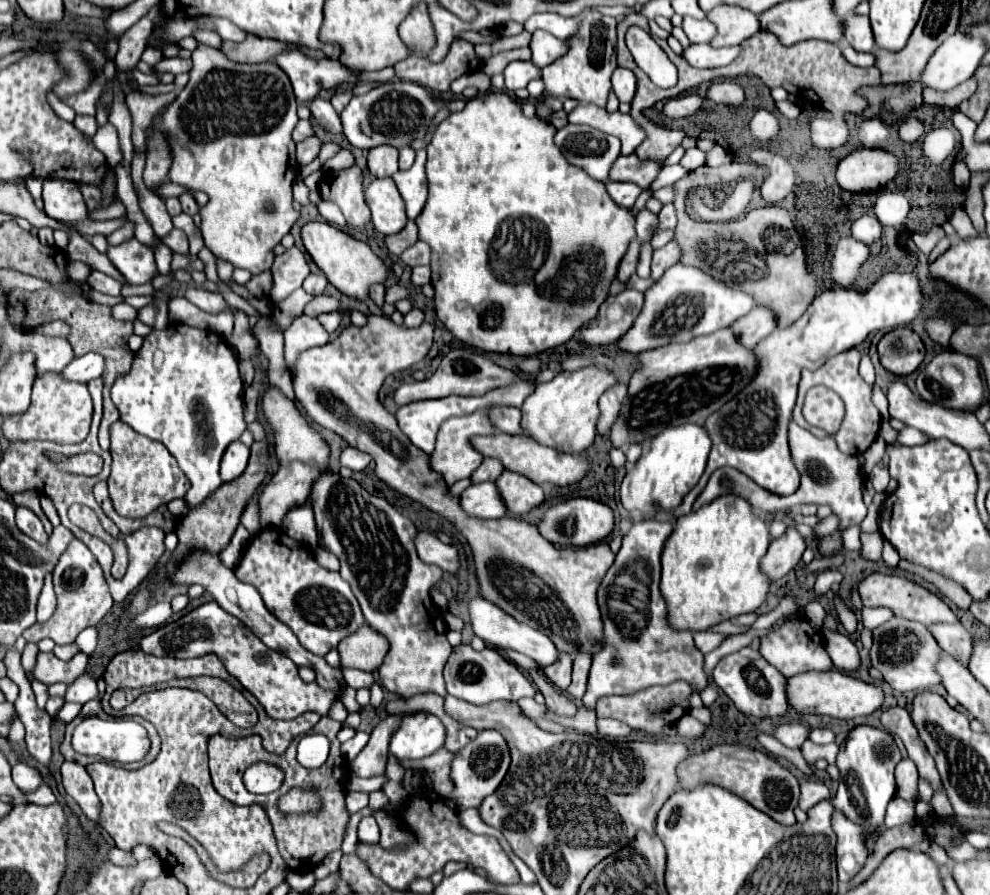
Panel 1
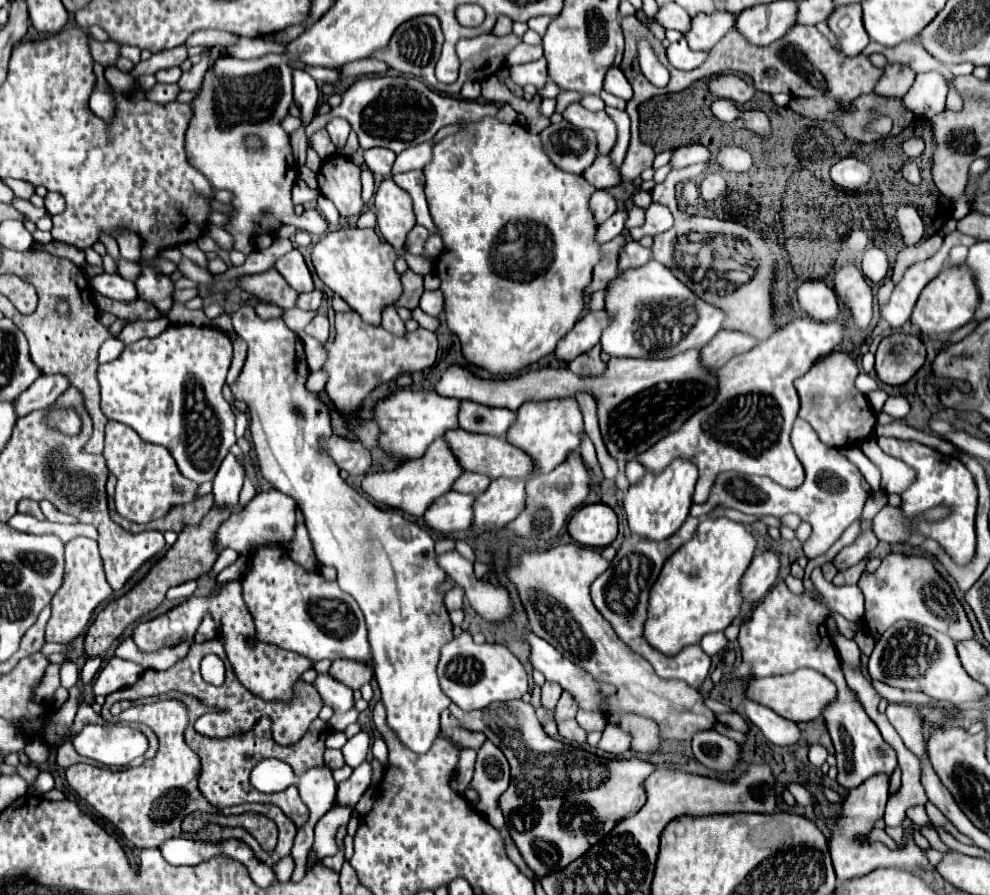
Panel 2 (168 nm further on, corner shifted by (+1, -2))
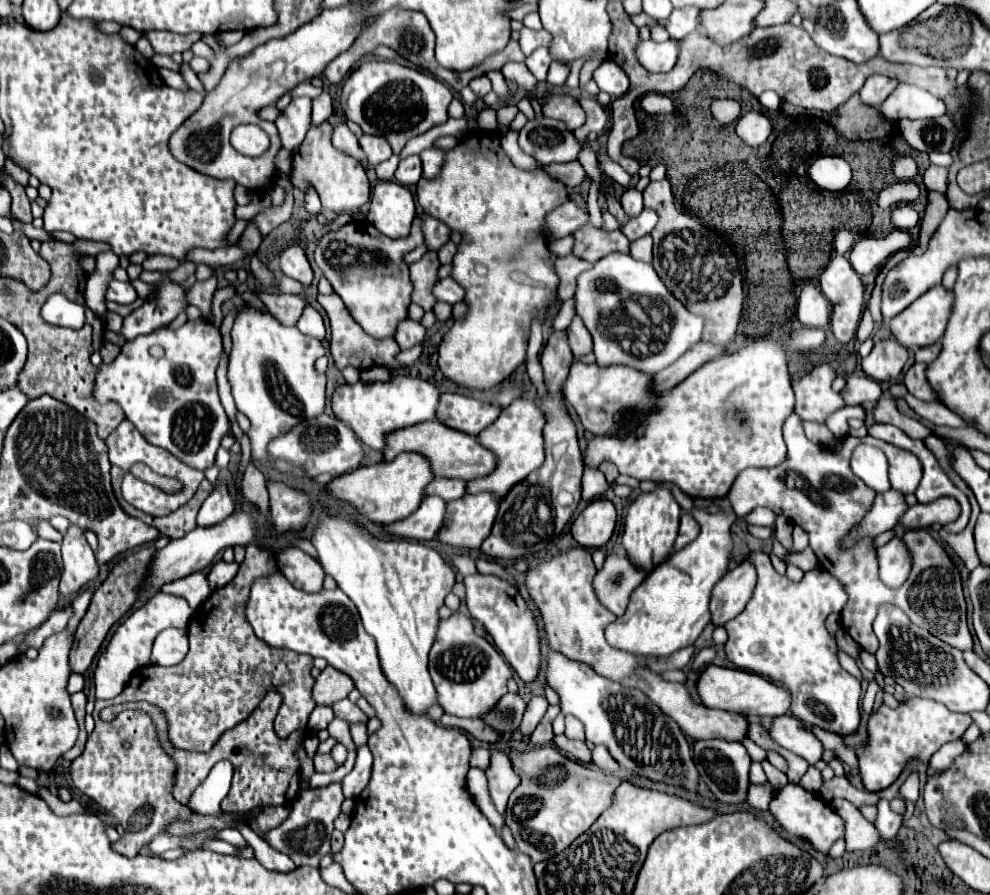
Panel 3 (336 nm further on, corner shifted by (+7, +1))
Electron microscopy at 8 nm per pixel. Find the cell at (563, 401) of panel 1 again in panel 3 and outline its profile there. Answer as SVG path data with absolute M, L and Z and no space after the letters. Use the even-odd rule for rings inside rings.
M513 400L507 408L501 410L499 418L495 424L487 426L487 430L483 430L483 434L479 436L479 442L483 442L483 446L487 446L487 450L491 450L497 458L497 466L491 474L487 474L487 478L475 478L467 482L467 494L479 494L483 490L487 490L489 494L499 494L499 498L503 498L515 484L519 484L521 480L525 480L533 470L537 470L543 460L545 460L545 452L543 452L543 426L545 426L545 416L539 410L537 404L529 402L529 400Z

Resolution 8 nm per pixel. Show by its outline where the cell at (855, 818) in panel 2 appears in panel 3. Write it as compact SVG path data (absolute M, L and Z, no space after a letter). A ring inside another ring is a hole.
M909 698L905 702L899 702L897 708L889 708L887 704L881 704L867 722L867 734L869 740L865 746L855 746L853 752L859 758L861 766L861 778L869 792L883 790L891 786L901 770L911 762L929 764L931 756L947 742L953 742L965 734L965 730L973 724L973 718L969 714L957 714L947 710L943 704L923 698Z

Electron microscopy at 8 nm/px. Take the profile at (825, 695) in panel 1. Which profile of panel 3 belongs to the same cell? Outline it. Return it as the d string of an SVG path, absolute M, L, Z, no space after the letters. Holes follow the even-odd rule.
M709 664L699 674L697 694L699 694L699 700L703 702L703 706L707 706L707 708L739 712L745 716L777 718L777 716L787 714L789 706L791 706L791 694L787 692L787 688L783 688L759 674L751 674L751 672L737 670L737 668L721 668L715 664Z

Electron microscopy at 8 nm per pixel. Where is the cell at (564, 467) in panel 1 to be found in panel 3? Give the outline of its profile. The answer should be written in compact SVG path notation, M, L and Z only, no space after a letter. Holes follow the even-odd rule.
M437 420L419 422L415 426L409 426L407 430L391 434L391 438L387 438L387 450L383 450L383 462L391 462L391 458L395 458L401 452L423 454L431 462L431 470L435 470L435 476L441 478L473 480L479 476L487 476L495 468L495 456L489 450L485 450L475 436L447 428Z

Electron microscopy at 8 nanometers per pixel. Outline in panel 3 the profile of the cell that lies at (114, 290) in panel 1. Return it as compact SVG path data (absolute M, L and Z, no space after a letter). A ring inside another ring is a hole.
M111 280L109 288L107 288L107 300L113 300L117 304L131 304L135 298L137 298L137 292L131 286L131 282Z

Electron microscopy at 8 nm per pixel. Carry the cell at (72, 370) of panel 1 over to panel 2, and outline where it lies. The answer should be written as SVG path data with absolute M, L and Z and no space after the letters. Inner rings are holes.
M41 375L25 393L15 399L15 411L19 417L51 407L61 393L69 389L69 379L61 375Z

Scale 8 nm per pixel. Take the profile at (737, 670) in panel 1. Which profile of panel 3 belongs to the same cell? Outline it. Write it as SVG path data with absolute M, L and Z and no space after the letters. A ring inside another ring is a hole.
M793 716L775 718L771 722L771 736L783 748L805 758L809 764L819 762L819 758L823 756L823 744L817 740L817 736L811 730L803 726L801 720Z

